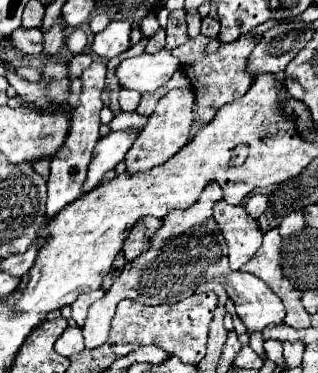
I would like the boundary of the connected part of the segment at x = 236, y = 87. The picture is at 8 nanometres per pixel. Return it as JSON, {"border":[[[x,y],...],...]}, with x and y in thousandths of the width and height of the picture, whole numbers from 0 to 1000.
{"border":[[[626,91],[619,102],[594,102],[575,123],[544,134],[544,145],[569,161],[569,182],[582,188],[582,204],[601,220],[601,241],[613,247],[619,306],[638,332],[664,327],[695,284],[764,257],[783,241],[783,231],[796,225],[802,209],[777,193],[777,161],[814,107],[821,107],[821,97],[777,91],[777,97],[764,97],[764,107],[739,107],[726,118],[695,118],[682,139],[645,145],[645,123],[657,107],[638,91]]]}

